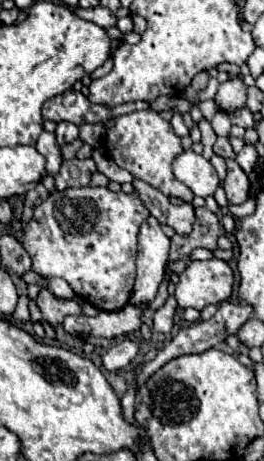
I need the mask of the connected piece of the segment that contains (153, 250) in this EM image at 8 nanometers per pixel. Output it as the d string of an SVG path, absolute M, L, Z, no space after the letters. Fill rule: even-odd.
M149 217L139 231L137 279L129 305L143 309L149 307L149 303L157 295L167 261L169 261L169 239L161 231L159 221L155 217Z

